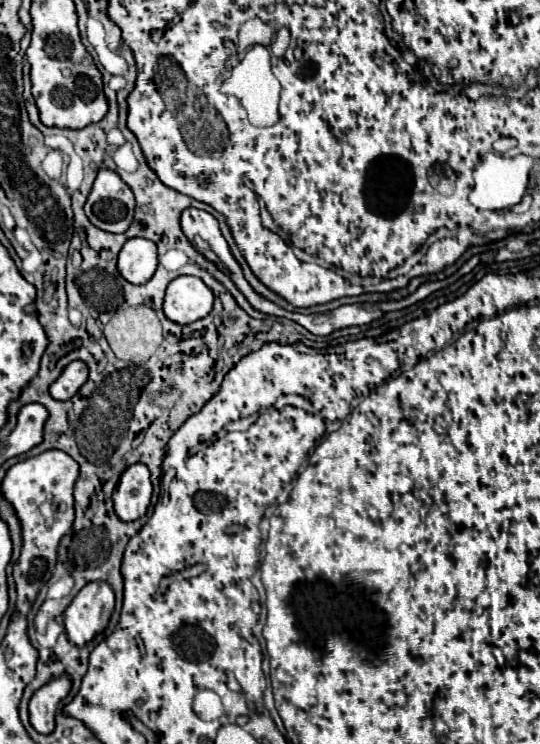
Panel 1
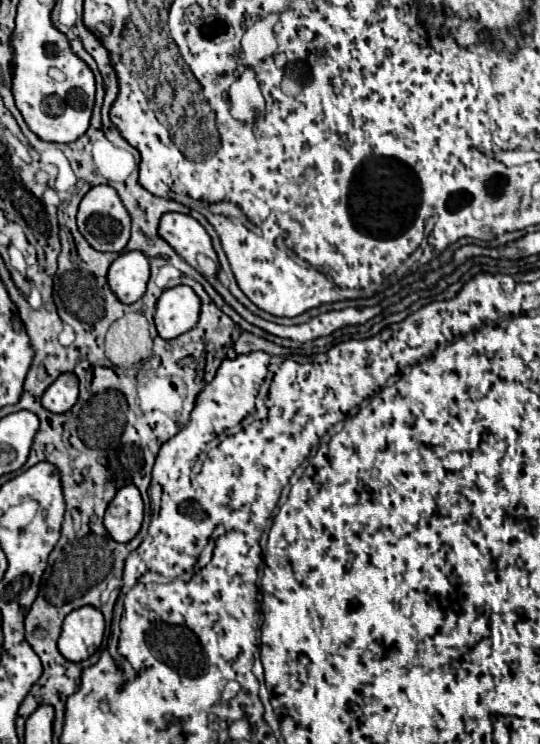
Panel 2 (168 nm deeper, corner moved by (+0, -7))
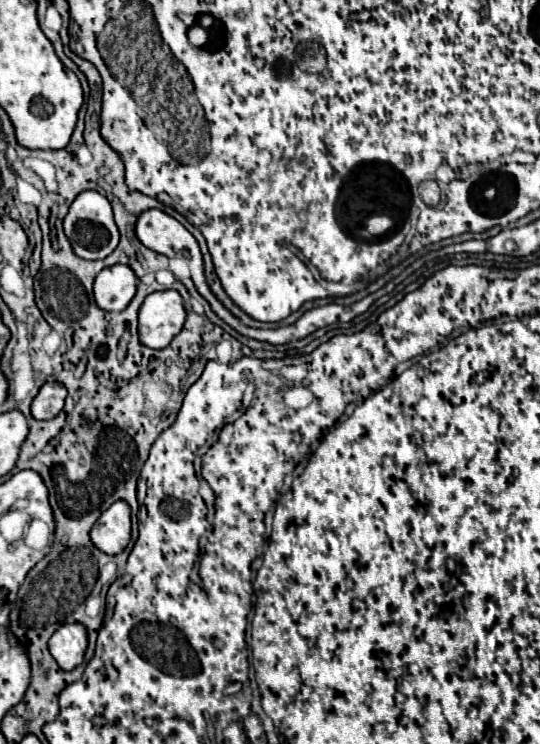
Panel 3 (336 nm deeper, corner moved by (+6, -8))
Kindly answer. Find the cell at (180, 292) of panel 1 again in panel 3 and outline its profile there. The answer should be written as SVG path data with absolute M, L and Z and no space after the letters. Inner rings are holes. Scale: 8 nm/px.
M174 289L154 291L144 299L138 317L140 341L152 349L164 349L184 327L184 299Z

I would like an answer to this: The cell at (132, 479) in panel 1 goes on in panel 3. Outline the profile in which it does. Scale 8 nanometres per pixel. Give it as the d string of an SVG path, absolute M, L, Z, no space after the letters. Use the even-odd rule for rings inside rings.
M116 501L110 505L92 527L92 543L108 553L120 553L130 541L130 507L126 501Z

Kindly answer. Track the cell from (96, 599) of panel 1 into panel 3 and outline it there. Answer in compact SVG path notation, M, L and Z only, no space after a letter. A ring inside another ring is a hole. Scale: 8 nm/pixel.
M66 623L50 637L50 653L64 671L70 671L82 663L86 647L88 629L82 623Z

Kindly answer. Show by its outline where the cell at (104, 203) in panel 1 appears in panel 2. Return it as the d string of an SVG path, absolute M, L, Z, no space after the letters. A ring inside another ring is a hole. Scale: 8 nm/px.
M94 186L82 198L78 208L78 230L86 242L98 252L122 252L130 240L130 216L112 186Z

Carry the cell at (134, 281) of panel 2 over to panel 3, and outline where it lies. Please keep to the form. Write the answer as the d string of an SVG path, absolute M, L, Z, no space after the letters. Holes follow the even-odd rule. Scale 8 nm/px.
M112 265L98 273L94 281L94 299L100 309L122 311L136 295L136 273L128 265Z

